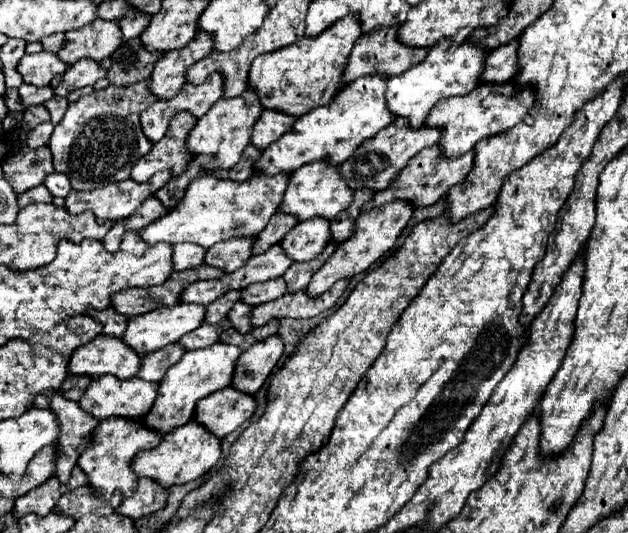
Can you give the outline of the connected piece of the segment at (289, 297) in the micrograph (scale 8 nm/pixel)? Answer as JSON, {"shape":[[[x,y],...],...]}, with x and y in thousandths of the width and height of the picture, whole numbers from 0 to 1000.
{"shape":[[[548,522],[522,552],[510,552],[510,555],[494,555],[487,544],[475,544],[475,548],[459,548],[459,552],[446,555],[443,563],[420,567],[401,582],[401,608],[420,612],[430,604],[430,597],[452,597],[452,593],[497,597],[497,593],[535,574],[535,563],[519,567],[519,559],[525,559],[525,555],[541,559],[545,548],[551,544],[554,529],[557,525]]]}

